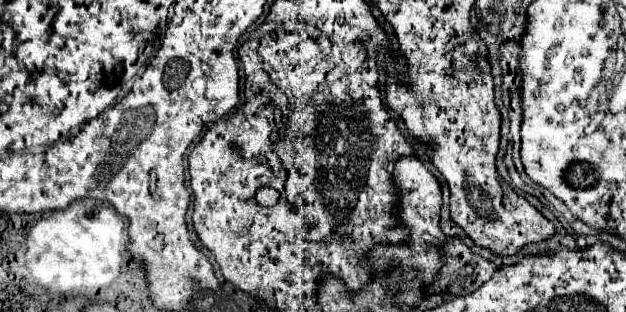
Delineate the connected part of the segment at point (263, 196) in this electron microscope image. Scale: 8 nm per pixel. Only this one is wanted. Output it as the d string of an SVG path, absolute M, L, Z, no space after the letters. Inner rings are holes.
M259 187L257 203L261 203L261 205L275 205L277 203L277 191L271 189L271 187Z

